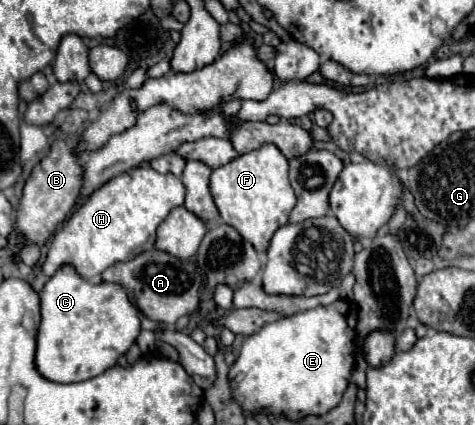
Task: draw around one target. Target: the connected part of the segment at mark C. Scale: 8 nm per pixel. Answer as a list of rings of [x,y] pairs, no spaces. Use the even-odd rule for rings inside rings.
[[[63,264],[41,290],[41,324],[35,368],[51,382],[83,382],[113,368],[141,332],[139,308],[119,284],[91,284],[73,266]]]

